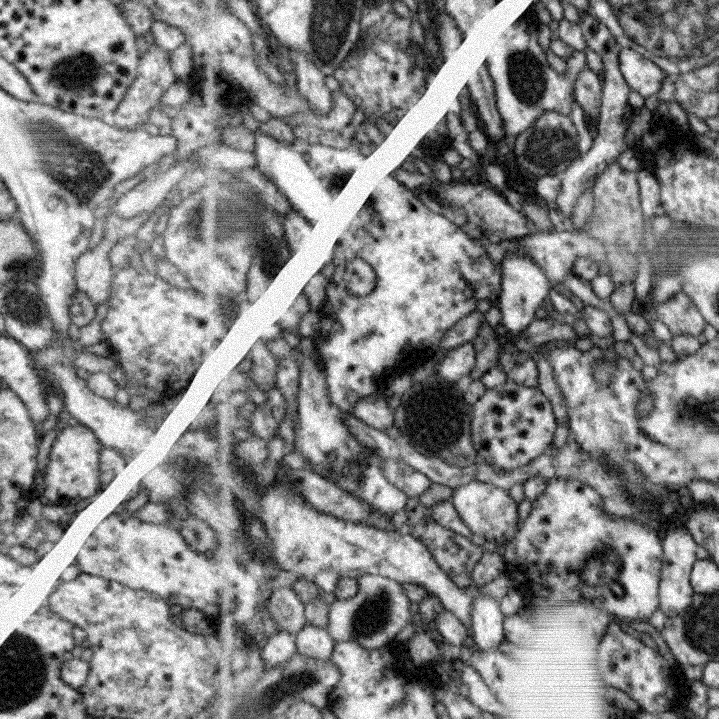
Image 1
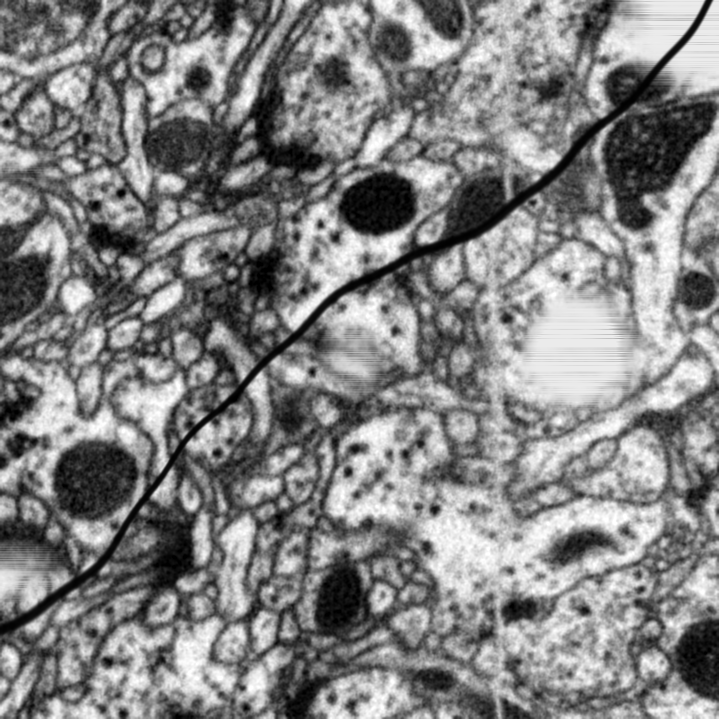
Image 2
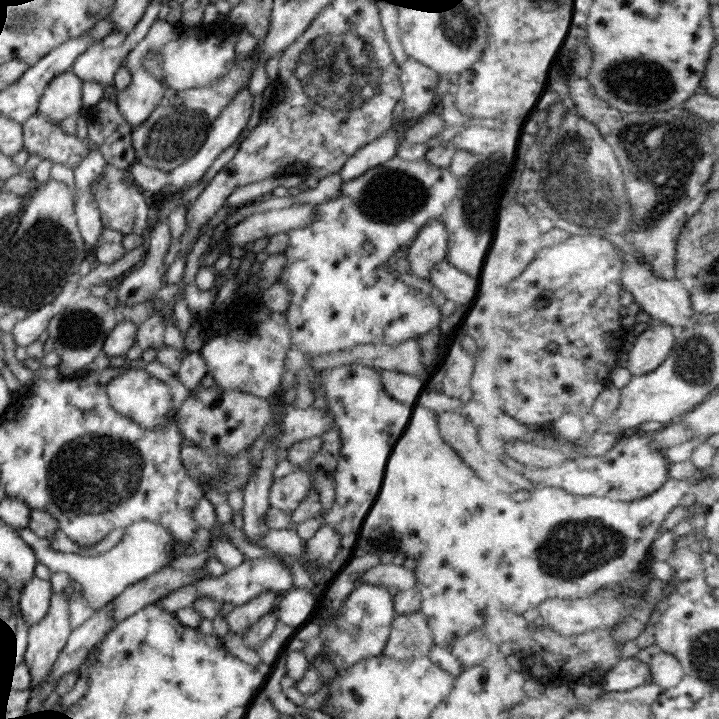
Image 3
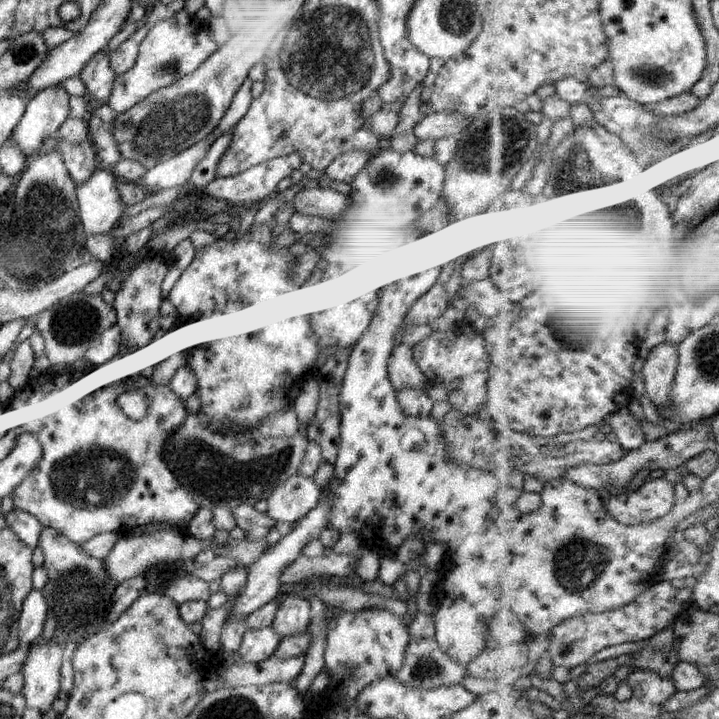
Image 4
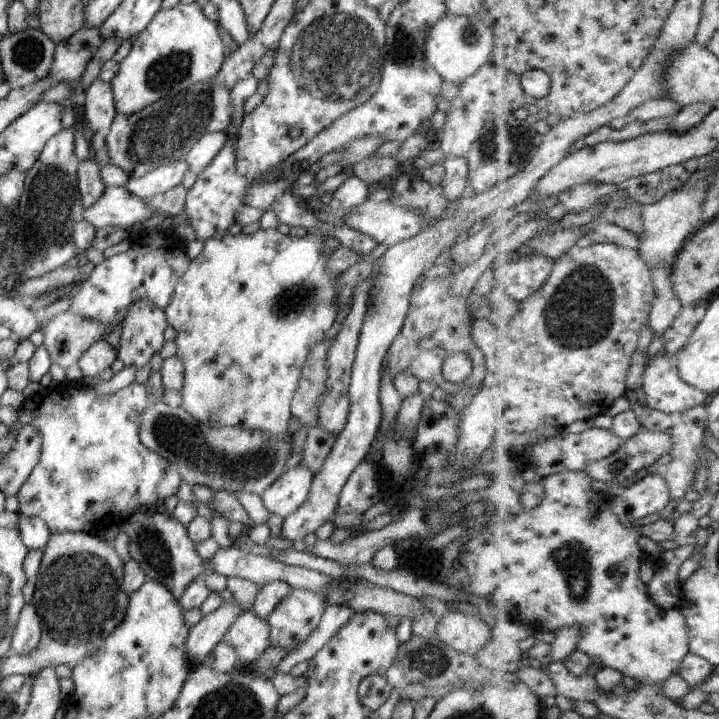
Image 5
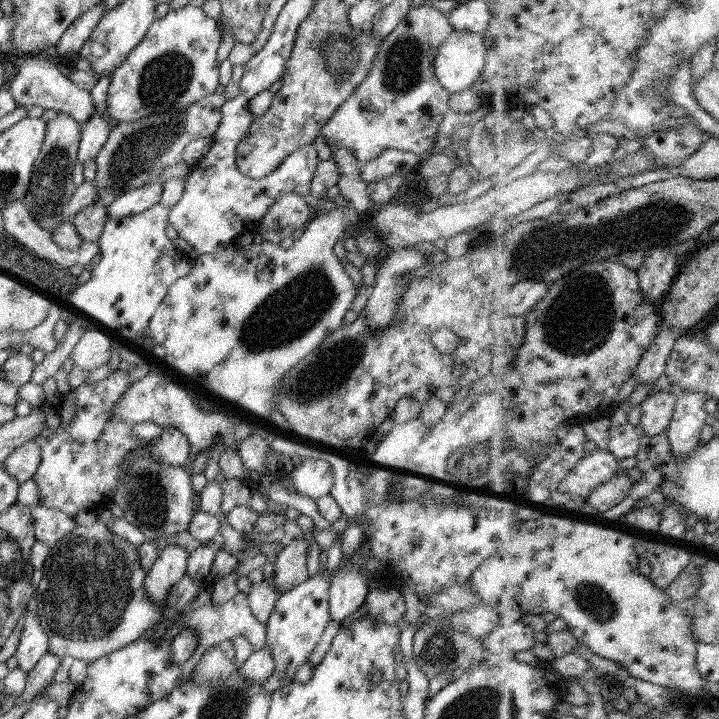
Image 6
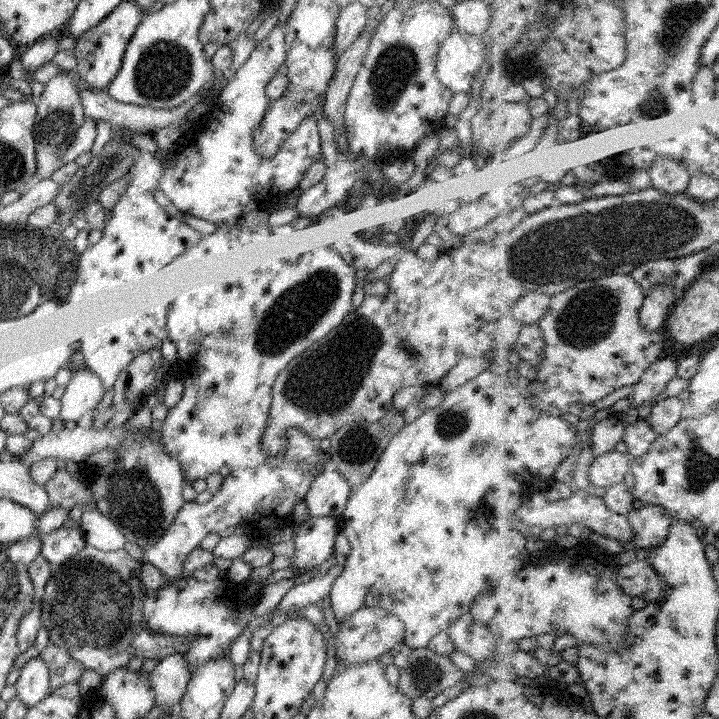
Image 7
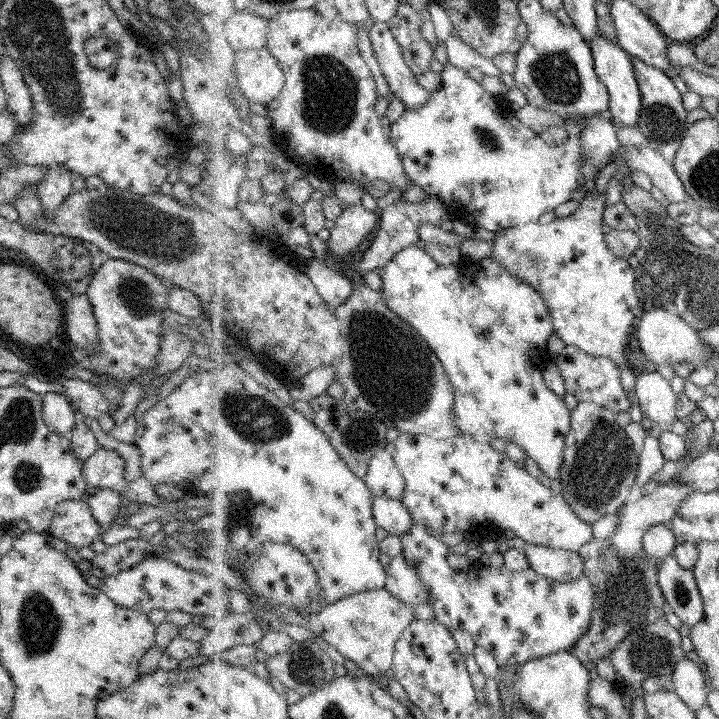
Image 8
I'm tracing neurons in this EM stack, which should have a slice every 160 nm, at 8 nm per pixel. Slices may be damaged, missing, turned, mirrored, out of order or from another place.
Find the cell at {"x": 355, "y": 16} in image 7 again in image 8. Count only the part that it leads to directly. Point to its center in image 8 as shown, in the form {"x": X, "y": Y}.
{"x": 390, "y": 57}

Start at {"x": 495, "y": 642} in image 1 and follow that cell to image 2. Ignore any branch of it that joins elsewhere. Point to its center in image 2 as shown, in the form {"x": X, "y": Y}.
{"x": 234, "y": 602}

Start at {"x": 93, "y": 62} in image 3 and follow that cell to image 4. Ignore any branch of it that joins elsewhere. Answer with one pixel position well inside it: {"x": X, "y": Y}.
{"x": 97, "y": 75}

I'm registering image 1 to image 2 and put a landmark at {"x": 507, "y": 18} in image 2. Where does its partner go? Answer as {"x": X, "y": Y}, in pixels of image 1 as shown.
{"x": 209, "y": 6}

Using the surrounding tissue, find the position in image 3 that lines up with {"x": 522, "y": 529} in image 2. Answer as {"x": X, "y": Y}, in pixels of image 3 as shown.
{"x": 516, "y": 529}

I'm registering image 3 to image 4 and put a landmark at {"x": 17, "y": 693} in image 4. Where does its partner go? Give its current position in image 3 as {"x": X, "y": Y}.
{"x": 19, "y": 692}

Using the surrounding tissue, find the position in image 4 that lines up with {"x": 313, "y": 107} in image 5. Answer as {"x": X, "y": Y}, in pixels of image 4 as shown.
{"x": 309, "y": 98}

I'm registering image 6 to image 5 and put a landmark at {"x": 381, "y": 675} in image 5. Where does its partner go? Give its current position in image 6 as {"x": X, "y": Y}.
{"x": 387, "y": 661}

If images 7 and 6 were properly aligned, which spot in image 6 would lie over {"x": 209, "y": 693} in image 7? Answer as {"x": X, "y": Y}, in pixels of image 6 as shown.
{"x": 209, "y": 677}

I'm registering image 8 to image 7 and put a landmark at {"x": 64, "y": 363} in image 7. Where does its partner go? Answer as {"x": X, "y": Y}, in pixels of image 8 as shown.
{"x": 659, "y": 348}

